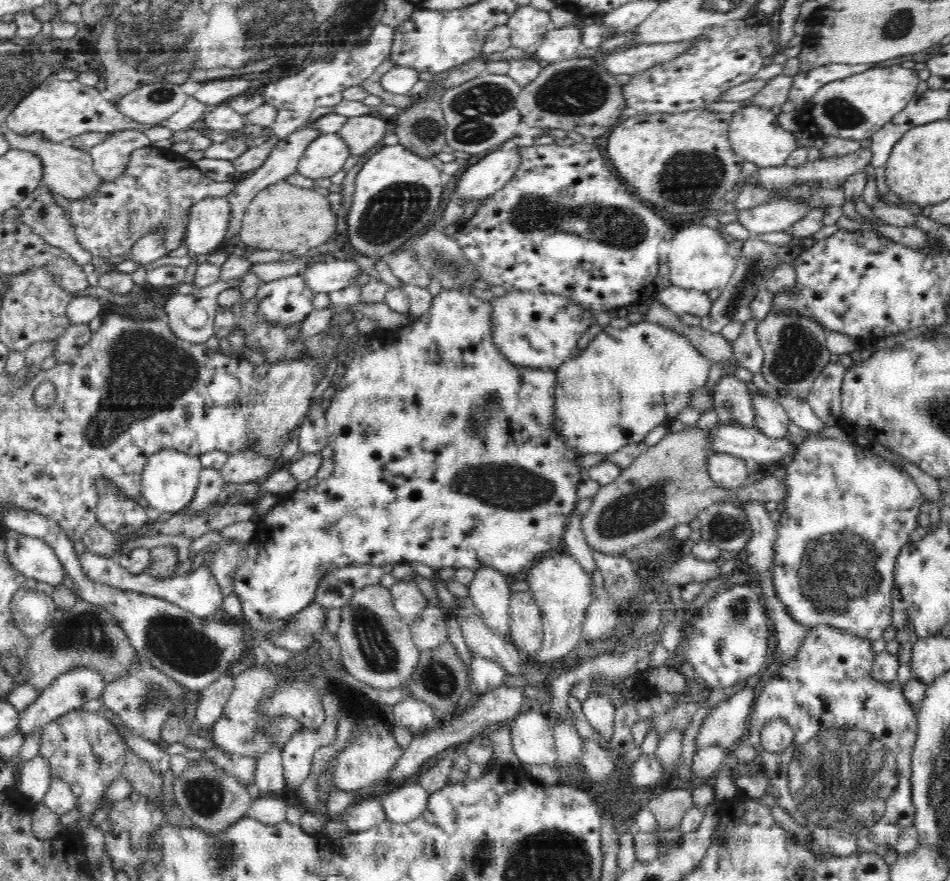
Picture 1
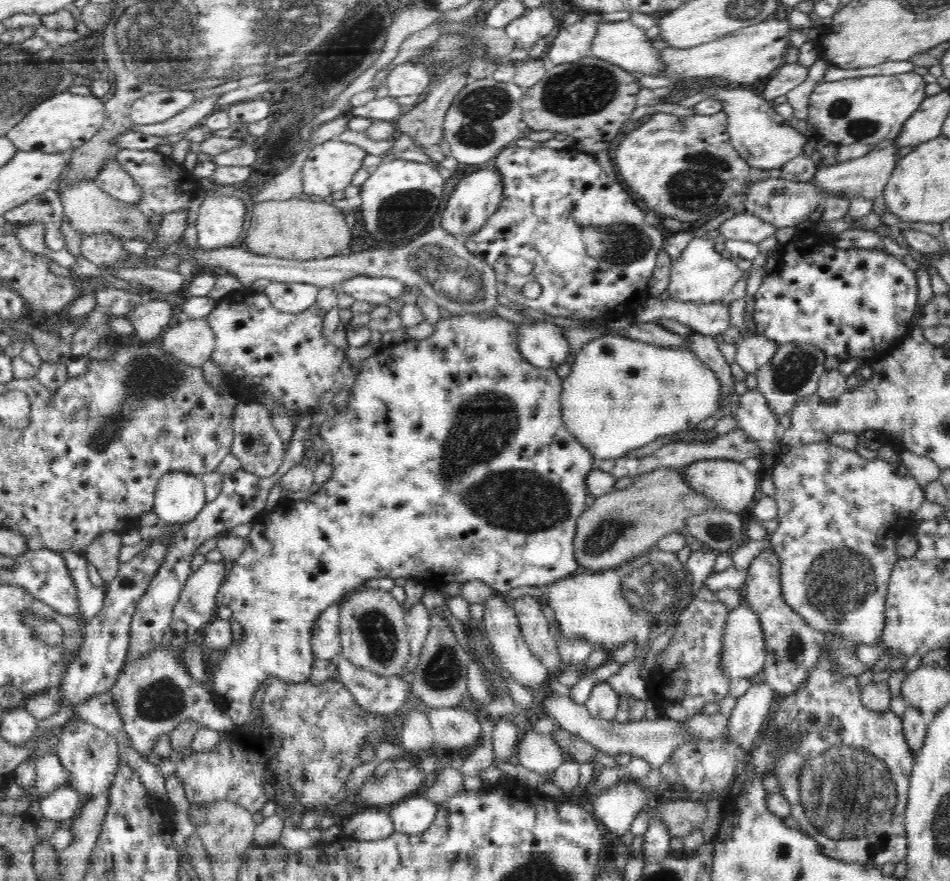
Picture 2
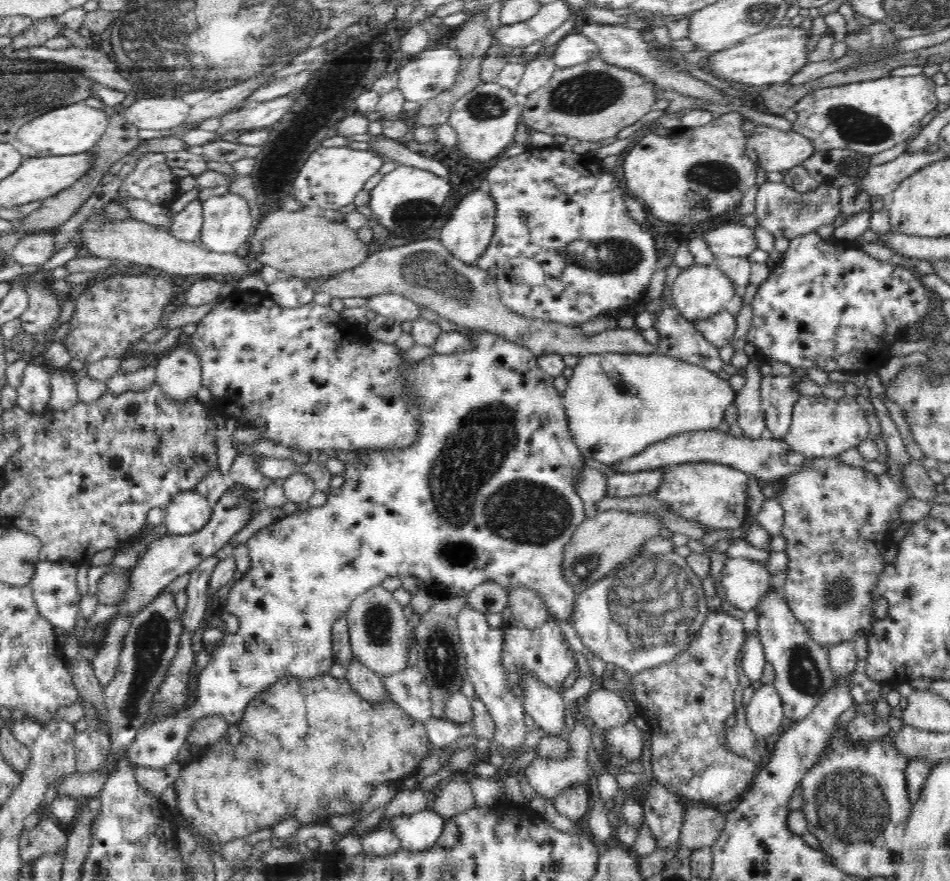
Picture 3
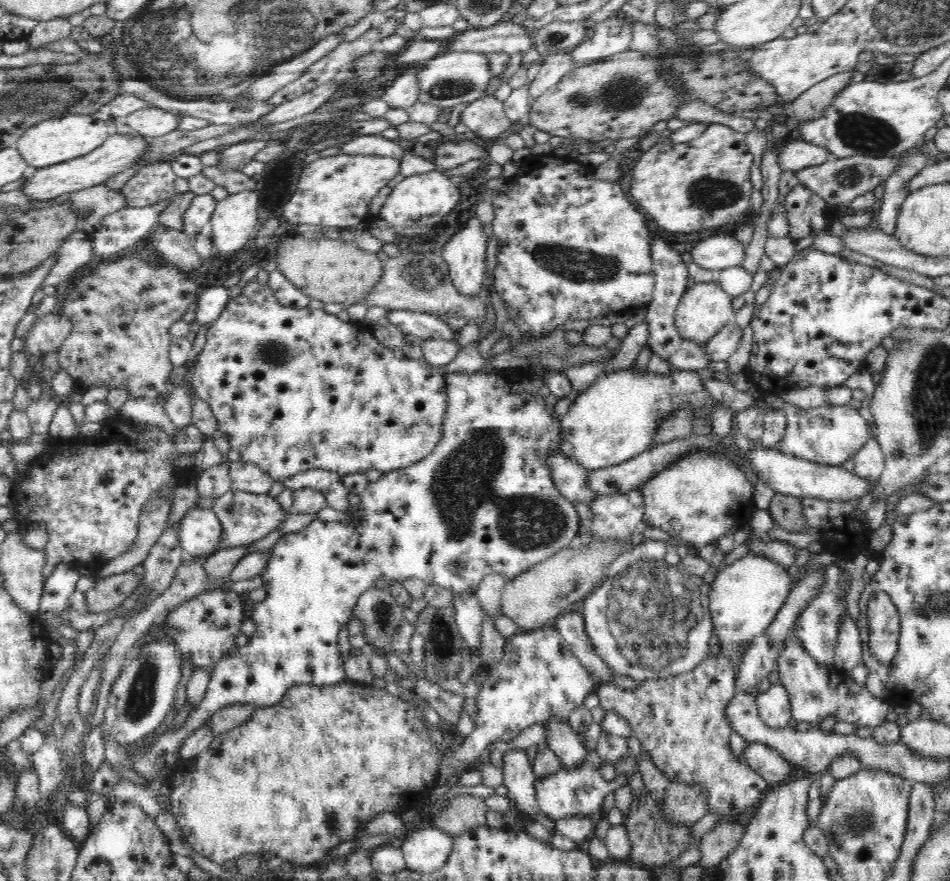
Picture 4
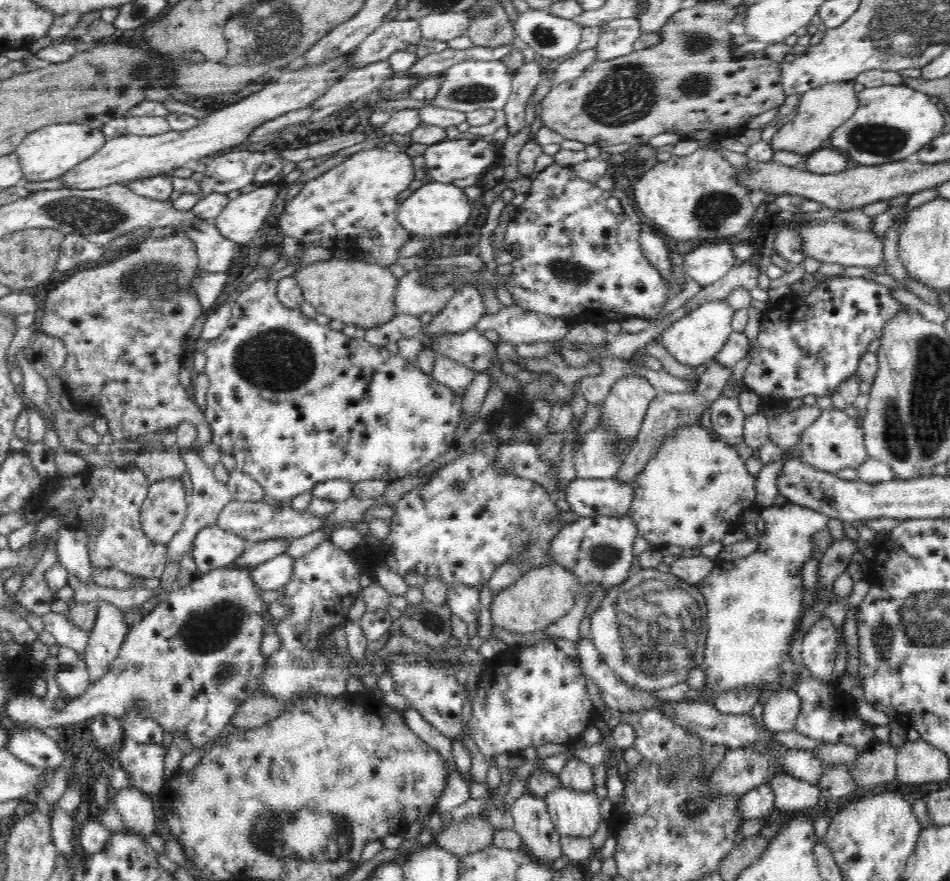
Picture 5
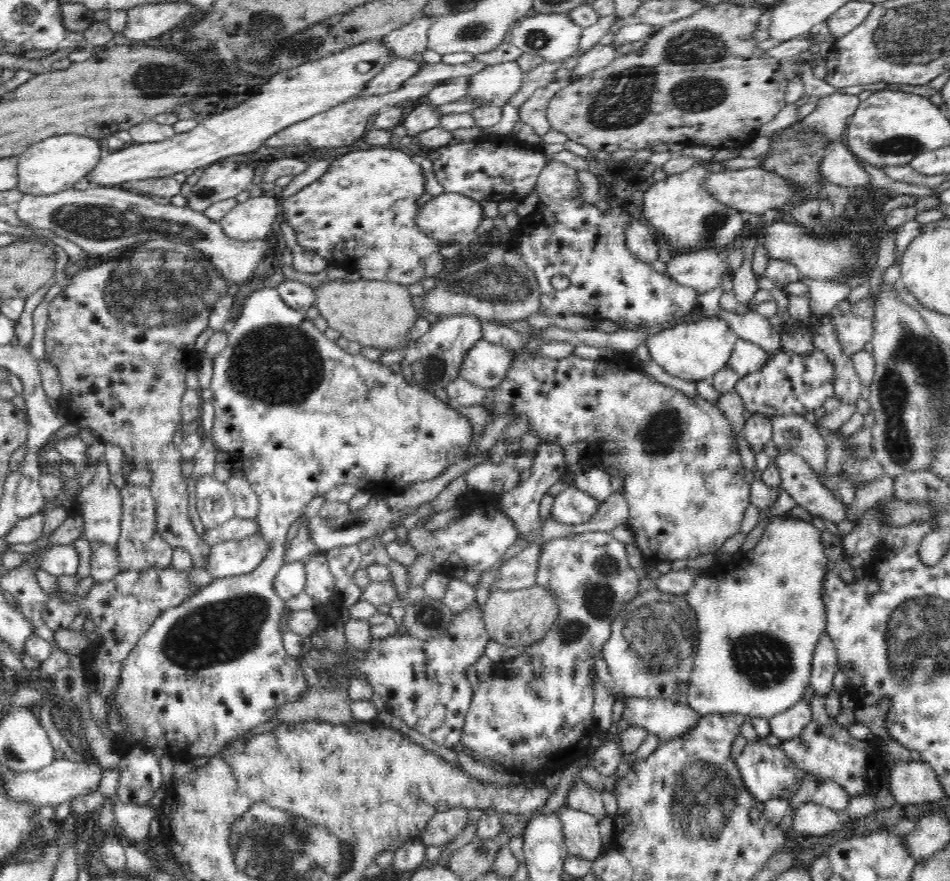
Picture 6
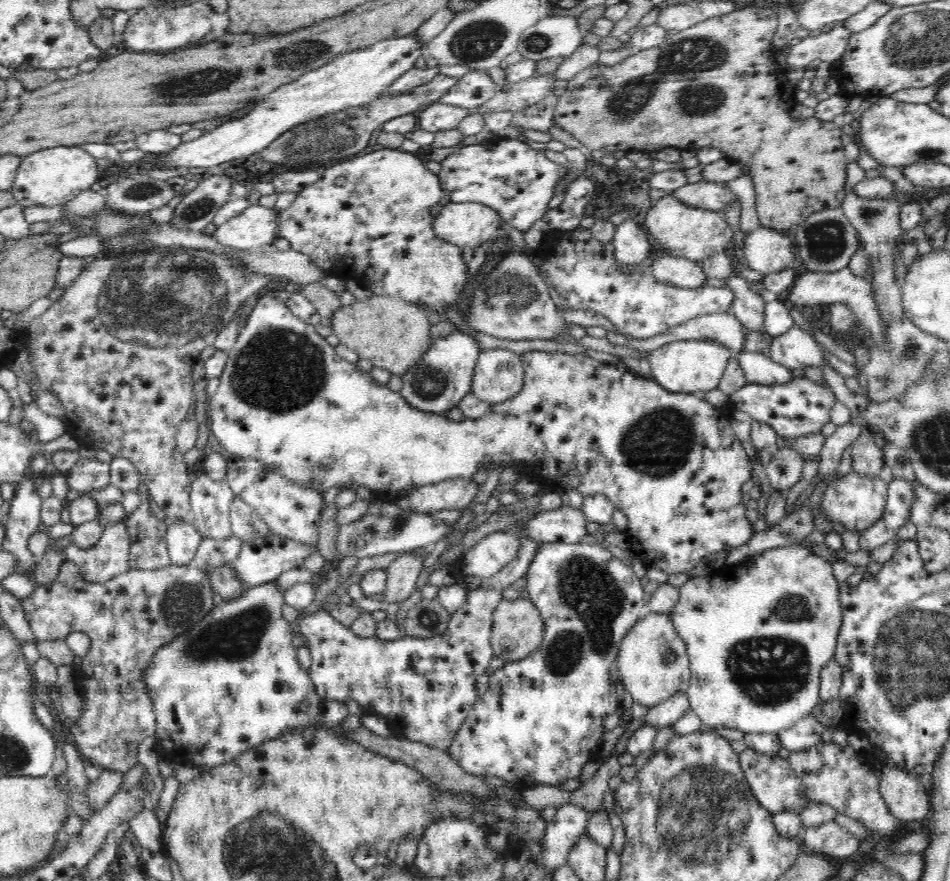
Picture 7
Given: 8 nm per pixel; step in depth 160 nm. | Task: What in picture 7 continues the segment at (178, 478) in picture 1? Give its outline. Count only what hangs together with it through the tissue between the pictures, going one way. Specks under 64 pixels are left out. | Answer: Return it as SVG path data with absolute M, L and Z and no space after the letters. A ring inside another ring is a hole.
M269 532L262 538L256 538L254 542L243 544L236 560L232 562L231 568L244 587L262 586L262 584L278 580L280 574L284 574L290 568L304 568L304 560L315 552L318 550L310 548L306 544L284 539Z

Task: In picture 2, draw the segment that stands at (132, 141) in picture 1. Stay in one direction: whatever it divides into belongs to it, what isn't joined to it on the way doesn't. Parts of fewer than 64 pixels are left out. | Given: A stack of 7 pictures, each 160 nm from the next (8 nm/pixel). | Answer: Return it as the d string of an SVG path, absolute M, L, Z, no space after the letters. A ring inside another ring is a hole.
M118 156L104 164L102 172L95 176L94 181L102 190L110 193L110 196L122 202L134 204L141 199L141 188L121 166Z

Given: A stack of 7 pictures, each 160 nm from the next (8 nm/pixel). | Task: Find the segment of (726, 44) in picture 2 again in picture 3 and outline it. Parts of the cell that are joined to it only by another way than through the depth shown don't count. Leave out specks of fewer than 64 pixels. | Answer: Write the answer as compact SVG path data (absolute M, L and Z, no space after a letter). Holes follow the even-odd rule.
M792 25L768 28L760 34L748 36L736 46L712 52L706 60L706 69L714 77L720 77L725 81L733 81L742 85L765 86L776 83L786 84L793 74L808 64L807 43L811 30L795 28Z

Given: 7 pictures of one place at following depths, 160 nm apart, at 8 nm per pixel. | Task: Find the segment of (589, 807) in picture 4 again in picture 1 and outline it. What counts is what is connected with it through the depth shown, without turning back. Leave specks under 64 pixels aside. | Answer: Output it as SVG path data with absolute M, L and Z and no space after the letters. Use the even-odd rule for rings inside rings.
M527 707L513 720L511 741L519 762L528 766L556 764L558 755L550 719L545 710L535 712Z

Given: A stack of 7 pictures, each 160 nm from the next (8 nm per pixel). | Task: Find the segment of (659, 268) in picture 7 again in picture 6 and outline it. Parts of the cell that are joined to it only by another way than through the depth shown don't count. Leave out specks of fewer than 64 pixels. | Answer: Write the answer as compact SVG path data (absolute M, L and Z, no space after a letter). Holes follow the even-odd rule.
M716 249L678 251L667 263L667 274L671 279L700 293L721 286L726 272L724 255Z

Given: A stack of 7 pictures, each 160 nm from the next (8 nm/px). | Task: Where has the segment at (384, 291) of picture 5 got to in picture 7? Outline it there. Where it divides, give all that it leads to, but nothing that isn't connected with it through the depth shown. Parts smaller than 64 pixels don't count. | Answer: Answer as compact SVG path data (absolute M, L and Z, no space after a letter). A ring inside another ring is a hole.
M373 293L372 298L364 302L356 300L350 306L340 306L330 319L333 332L344 346L352 349L359 358L368 359L372 366L388 370L391 374L402 376L410 370L434 340L429 334L432 325L428 321L427 311L400 298Z

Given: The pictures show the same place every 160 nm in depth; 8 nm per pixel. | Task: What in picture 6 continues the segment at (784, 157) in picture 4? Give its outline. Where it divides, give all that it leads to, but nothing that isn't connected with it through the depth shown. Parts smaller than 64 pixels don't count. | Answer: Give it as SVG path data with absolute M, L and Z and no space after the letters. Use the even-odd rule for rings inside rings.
M836 141L828 146L826 156L820 162L820 173L825 180L838 186L868 187L870 175L849 150L845 141Z

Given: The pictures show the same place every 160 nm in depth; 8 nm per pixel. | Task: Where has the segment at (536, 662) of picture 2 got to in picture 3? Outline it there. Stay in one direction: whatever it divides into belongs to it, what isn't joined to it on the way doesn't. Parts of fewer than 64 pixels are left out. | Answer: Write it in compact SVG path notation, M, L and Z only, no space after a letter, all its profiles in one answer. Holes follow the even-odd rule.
M526 673L523 676L523 707L526 714L529 714L539 728L543 729L546 735L556 735L567 737L572 734L567 734L564 731L564 714L568 705L562 701L562 691L554 690L552 687L542 683L540 679L534 677L532 673Z

